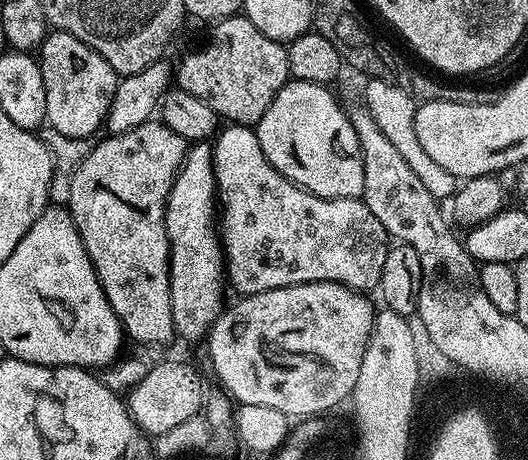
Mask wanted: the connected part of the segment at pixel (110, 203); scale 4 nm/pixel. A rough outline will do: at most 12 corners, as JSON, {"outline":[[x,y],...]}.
{"outline":[[97,139],[66,207],[125,337],[176,336],[164,207],[190,144]]}

